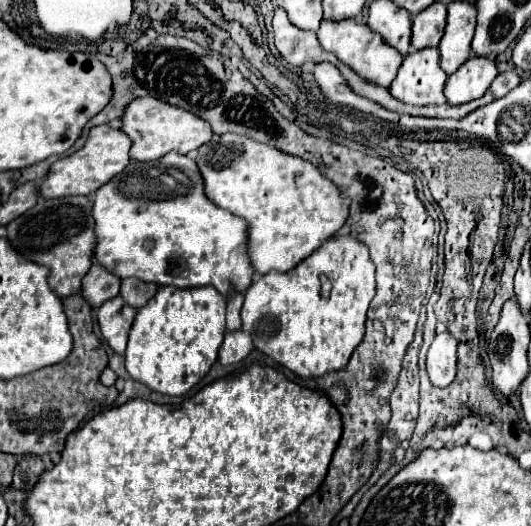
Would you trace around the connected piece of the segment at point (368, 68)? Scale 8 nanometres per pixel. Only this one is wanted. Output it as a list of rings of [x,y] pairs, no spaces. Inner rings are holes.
[[[323,19],[321,27],[317,31],[319,43],[323,49],[335,53],[343,63],[347,63],[351,69],[355,69],[361,77],[365,77],[371,83],[377,83],[381,87],[389,87],[403,63],[403,55],[395,51],[395,47],[383,43],[383,37],[367,27],[367,23],[355,21],[355,19],[343,19],[343,23],[333,23],[331,19]]]

